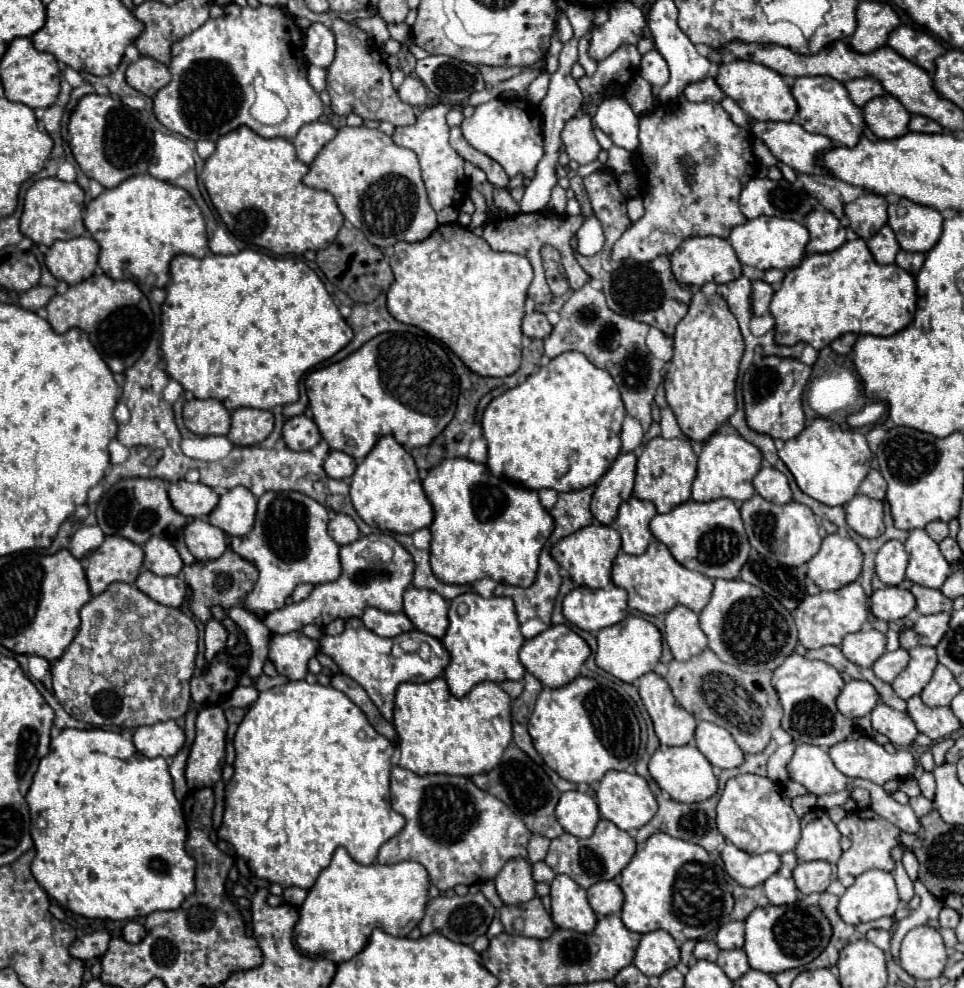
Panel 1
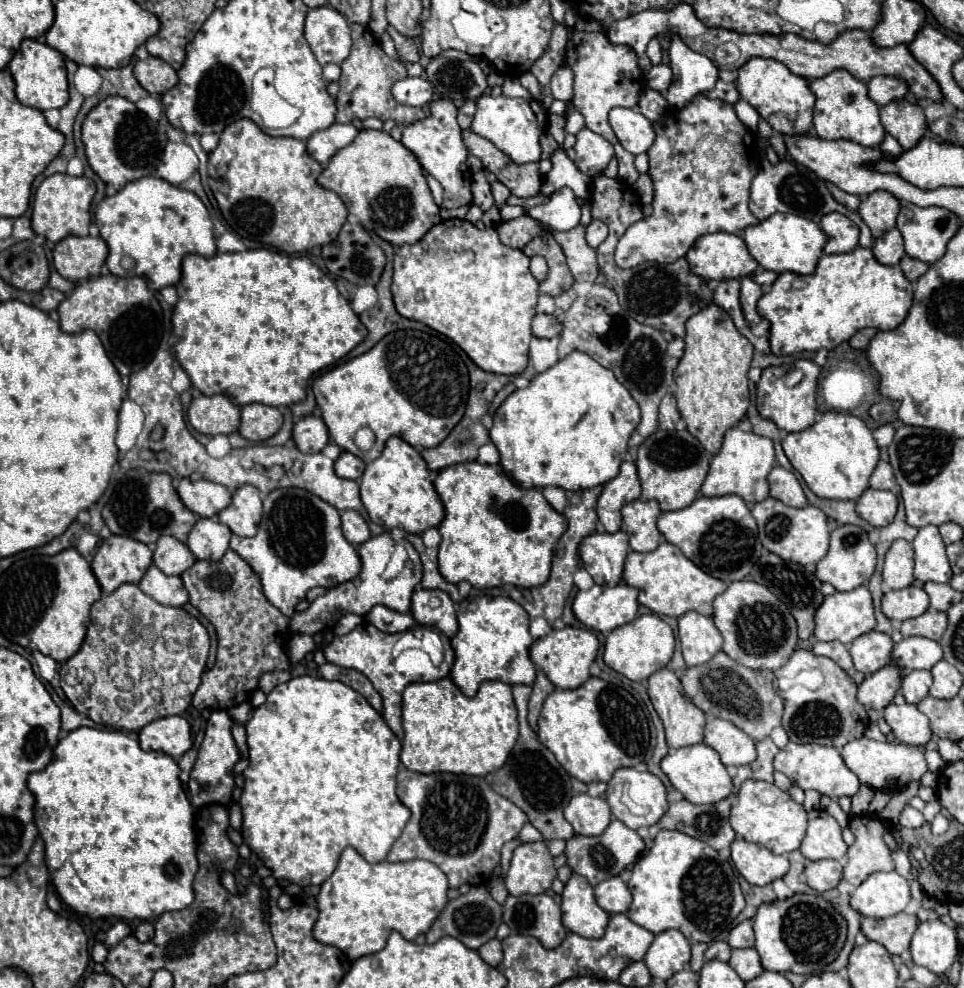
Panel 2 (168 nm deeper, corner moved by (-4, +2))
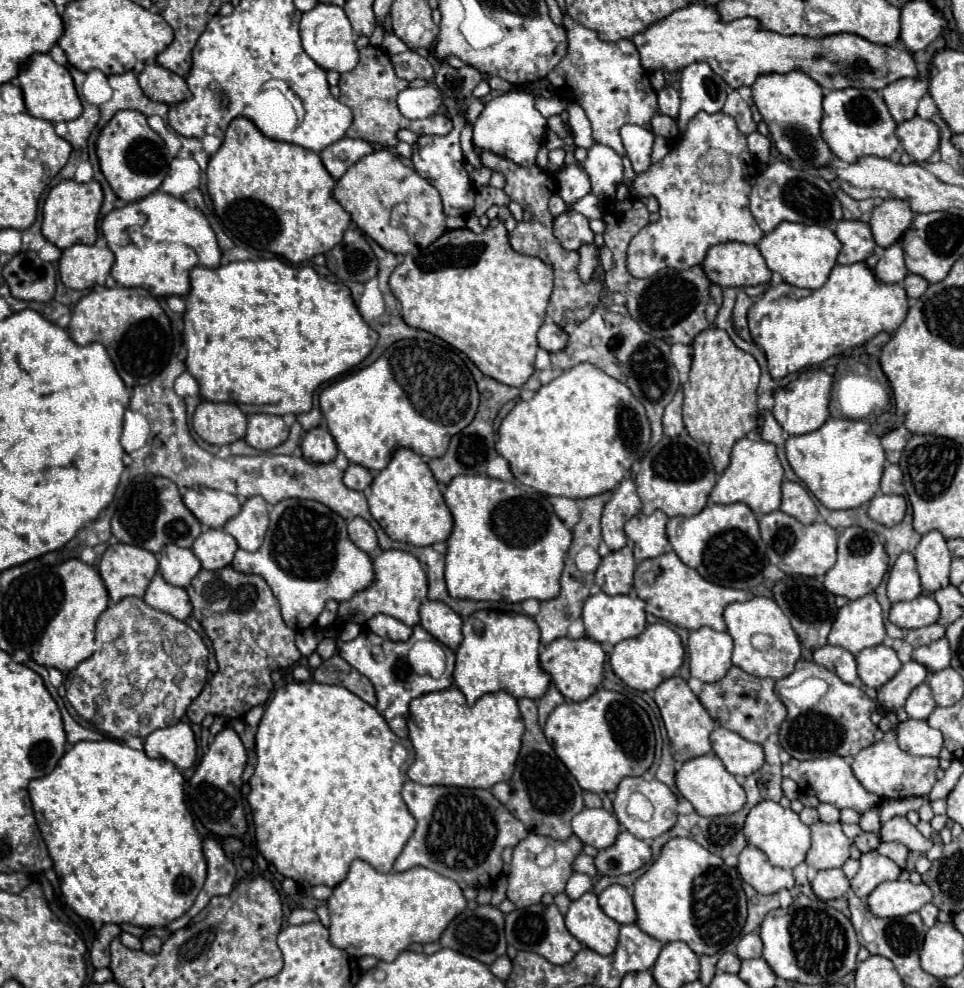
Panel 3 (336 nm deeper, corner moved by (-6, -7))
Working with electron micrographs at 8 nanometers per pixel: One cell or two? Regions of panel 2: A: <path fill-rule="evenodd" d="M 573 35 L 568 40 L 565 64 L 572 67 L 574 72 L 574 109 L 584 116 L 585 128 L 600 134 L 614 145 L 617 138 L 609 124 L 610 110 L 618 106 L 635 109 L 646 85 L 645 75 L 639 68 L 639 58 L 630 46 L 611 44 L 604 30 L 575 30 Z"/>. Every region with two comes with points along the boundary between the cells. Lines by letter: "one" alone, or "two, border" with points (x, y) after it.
A: one

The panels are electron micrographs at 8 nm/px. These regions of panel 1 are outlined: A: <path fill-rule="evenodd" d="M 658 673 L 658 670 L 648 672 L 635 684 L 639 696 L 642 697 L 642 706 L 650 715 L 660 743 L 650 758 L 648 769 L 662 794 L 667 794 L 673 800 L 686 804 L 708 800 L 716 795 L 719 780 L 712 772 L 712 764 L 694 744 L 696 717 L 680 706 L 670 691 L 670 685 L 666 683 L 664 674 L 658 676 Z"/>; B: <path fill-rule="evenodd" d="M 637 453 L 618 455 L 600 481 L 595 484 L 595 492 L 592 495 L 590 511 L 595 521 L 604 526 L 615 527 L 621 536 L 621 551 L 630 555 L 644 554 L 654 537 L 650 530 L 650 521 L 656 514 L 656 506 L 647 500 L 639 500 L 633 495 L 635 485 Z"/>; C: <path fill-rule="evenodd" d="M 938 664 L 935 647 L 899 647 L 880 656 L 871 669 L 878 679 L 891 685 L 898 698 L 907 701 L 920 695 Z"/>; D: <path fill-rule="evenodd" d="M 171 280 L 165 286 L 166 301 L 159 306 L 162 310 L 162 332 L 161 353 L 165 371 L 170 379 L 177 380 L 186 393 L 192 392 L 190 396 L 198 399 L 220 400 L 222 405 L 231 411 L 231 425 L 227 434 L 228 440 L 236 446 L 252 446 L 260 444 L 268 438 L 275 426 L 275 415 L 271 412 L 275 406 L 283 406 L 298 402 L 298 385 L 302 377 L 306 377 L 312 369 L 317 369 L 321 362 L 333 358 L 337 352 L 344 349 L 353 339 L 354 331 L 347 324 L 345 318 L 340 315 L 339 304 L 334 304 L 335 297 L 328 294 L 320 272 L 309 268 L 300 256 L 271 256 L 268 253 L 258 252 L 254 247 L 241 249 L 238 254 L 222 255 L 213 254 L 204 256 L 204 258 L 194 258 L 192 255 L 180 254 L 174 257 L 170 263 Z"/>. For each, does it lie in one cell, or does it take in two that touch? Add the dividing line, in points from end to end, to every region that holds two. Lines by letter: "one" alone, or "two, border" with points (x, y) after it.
A: two, border (693, 743), (689, 742), (676, 746), (660, 745)
B: two, border (633, 495), (619, 505), (616, 517), (612, 522), (613, 524)
C: two, border (909, 649), (907, 666), (893, 680), (892, 684)
D: two, border (270, 410), (242, 406), (231, 411)

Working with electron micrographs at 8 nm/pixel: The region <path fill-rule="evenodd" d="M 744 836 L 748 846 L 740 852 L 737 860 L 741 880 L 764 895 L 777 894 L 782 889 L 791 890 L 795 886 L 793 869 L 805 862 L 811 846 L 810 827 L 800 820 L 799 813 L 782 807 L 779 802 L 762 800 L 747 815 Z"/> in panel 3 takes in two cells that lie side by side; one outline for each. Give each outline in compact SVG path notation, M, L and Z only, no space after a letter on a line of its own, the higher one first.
M762 800L747 815L744 836L748 844L763 851L774 867L793 870L799 863L805 862L811 846L810 827L802 822L799 813L791 808L784 808L779 802Z
M748 844L737 861L741 880L750 884L757 893L773 895L795 886L793 870L774 867L764 852L753 845Z

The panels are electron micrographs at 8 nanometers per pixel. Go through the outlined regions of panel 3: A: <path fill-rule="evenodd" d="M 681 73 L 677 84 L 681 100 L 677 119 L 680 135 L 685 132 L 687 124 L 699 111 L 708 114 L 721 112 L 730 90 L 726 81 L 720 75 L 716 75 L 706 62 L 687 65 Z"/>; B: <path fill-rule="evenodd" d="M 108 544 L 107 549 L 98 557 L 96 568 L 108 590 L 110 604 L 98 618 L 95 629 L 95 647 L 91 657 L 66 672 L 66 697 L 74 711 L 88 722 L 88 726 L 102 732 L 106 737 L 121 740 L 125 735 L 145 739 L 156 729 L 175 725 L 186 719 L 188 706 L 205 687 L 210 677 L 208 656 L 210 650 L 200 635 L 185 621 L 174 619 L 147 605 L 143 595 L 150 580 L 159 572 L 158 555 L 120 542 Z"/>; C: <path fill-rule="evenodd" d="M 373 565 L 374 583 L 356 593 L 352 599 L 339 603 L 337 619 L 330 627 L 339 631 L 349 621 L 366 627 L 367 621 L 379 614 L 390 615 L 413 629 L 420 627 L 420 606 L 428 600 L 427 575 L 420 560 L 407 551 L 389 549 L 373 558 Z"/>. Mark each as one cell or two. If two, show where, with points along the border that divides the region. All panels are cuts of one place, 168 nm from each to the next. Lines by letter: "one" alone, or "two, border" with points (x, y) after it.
A: one
B: two, border (142, 598), (140, 596), (125, 596), (117, 602), (110, 603)
C: one

